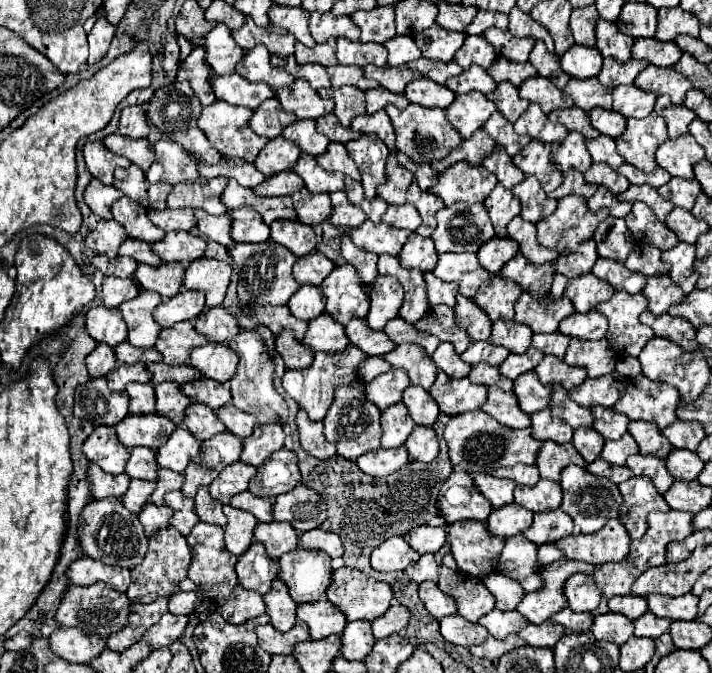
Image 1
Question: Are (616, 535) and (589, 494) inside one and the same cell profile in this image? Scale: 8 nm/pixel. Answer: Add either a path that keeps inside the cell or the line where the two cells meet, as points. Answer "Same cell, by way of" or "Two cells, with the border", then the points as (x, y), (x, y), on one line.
Two cells, with the border (574, 533), (595, 533), (596, 531), (599, 531), (600, 529), (602, 529), (602, 527), (604, 527), (606, 521), (609, 521), (613, 518), (618, 518)

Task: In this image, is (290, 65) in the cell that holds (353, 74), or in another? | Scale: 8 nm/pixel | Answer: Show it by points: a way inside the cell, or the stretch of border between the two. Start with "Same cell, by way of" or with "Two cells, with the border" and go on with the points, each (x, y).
Two cells, with the border (327, 68), (327, 72), (331, 81), (331, 88)

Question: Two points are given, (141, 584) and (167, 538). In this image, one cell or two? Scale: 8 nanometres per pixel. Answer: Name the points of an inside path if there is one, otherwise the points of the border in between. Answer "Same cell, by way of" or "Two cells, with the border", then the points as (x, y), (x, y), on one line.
Same cell, by way of (152, 574)

